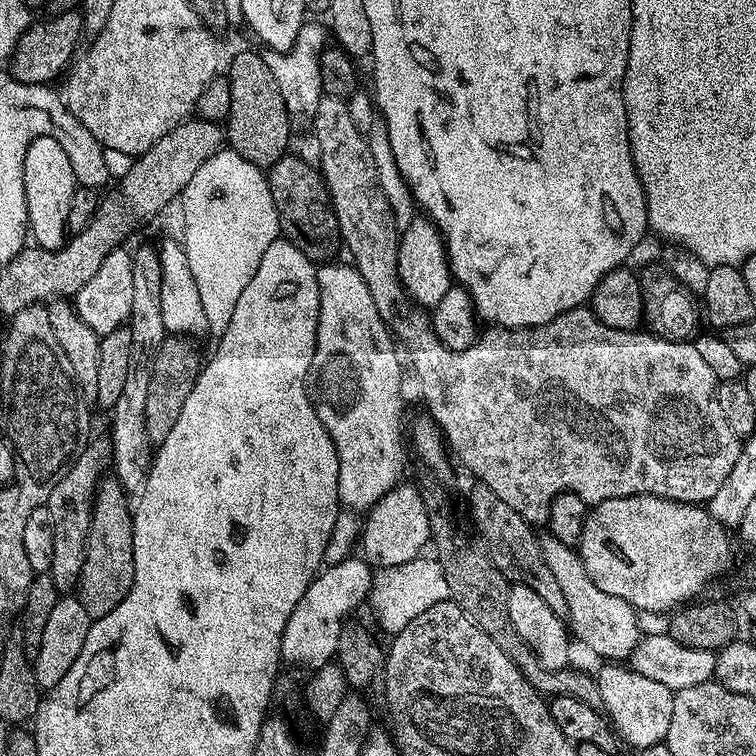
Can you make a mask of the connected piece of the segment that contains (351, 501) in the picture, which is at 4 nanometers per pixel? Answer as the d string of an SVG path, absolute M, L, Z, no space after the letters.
M324 262L316 269L318 274L318 290L320 291L320 309L318 310L318 334L316 335L316 349L314 350L314 358L312 359L312 372L314 373L314 403L316 405L316 413L318 418L322 422L322 426L326 426L326 430L330 434L330 438L334 442L336 447L336 453L338 454L338 494L340 495L340 503L345 509L348 510L369 510L374 507L379 499L383 498L388 491L390 491L397 484L401 483L402 477L400 476L404 472L404 444L406 448L406 436L400 433L400 356L396 353L398 349L397 341L394 339L393 333L390 331L389 325L378 314L378 306L374 306L374 298L370 298L370 286L366 286L366 282L362 278L362 274L358 274L358 270L351 263L345 262L345 264L336 264L337 262Z

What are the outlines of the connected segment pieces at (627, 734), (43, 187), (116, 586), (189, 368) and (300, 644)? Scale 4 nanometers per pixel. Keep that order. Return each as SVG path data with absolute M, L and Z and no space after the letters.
M610 662L602 666L604 667L596 674L600 695L602 695L602 708L617 728L621 739L623 741L626 739L638 750L661 743L669 732L675 693L662 682L646 678L627 665Z
M49 136L34 138L34 142L30 142L26 150L24 189L28 207L28 230L35 247L51 252L64 247L70 236L67 215L70 214L70 202L77 187L74 166L70 166L66 150L62 150L62 146L58 146L58 142L54 142L54 138Z
M105 475L96 488L96 496L92 500L88 553L86 562L82 562L82 574L78 585L78 598L82 606L86 606L86 614L92 620L110 614L110 610L114 610L114 606L118 606L118 602L126 598L134 582L133 511L129 495L116 481L115 475Z
M168 334L154 358L150 370L150 390L146 397L146 434L153 445L159 446L166 434L170 434L190 390L194 390L194 382L200 377L202 356L200 360L200 348L196 344L199 343L193 337Z
M351 556L340 563L325 567L312 580L306 593L286 622L282 634L280 657L288 665L304 666L307 670L321 668L331 663L335 657L338 638L345 627L346 616L370 595L374 570L368 560L360 556Z

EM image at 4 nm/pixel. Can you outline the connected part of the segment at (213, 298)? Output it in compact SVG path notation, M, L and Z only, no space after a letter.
M221 150L198 166L198 174L190 178L178 204L184 207L182 243L206 313L206 326L218 338L230 326L234 305L254 278L262 254L281 235L276 203L258 165L242 158L242 154Z

